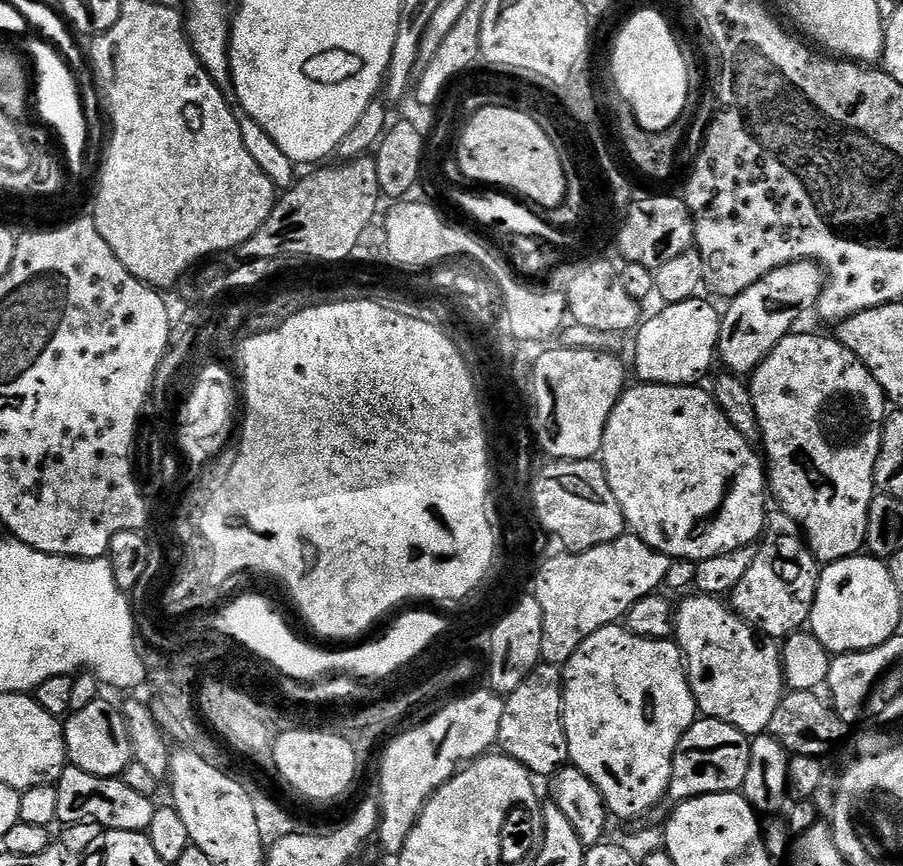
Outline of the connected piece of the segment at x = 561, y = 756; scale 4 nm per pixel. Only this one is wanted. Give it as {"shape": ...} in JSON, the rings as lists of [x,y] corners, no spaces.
{"shape":[[[537,664],[522,686],[506,697],[496,744],[503,755],[517,760],[536,778],[551,778],[569,763],[564,729],[564,681],[557,665]]]}

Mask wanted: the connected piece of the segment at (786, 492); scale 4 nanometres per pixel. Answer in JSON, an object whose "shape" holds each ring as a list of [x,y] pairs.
{"shape":[[[797,331],[789,334],[774,346],[774,350],[764,361],[753,370],[750,377],[752,401],[754,402],[754,414],[758,414],[758,426],[760,427],[760,440],[764,444],[763,455],[766,457],[766,484],[776,495],[779,511],[790,514],[804,532],[804,539],[808,541],[808,550],[816,557],[817,561],[824,564],[833,564],[835,560],[845,560],[851,556],[865,551],[868,539],[868,519],[870,518],[870,506],[873,496],[877,495],[876,479],[874,470],[878,462],[878,450],[882,446],[882,430],[884,429],[884,417],[886,415],[886,397],[878,382],[866,370],[866,366],[853,354],[849,348],[839,340],[828,336],[807,336],[806,333]]]}

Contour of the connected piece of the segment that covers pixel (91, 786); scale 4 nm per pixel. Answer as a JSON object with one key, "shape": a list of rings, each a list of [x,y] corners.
{"shape":[[[65,768],[55,786],[58,790],[58,821],[64,826],[97,824],[102,830],[113,832],[147,833],[150,818],[154,818],[157,809],[153,797],[130,790],[123,779],[86,774],[86,770],[81,768]]]}

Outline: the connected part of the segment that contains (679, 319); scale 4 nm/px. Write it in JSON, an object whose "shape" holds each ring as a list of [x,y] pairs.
{"shape":[[[693,298],[677,304],[666,304],[662,314],[643,321],[635,329],[636,336],[636,377],[637,381],[646,384],[687,384],[695,385],[699,376],[704,376],[712,368],[712,360],[717,359],[720,343],[721,309],[711,304],[713,301]]]}

